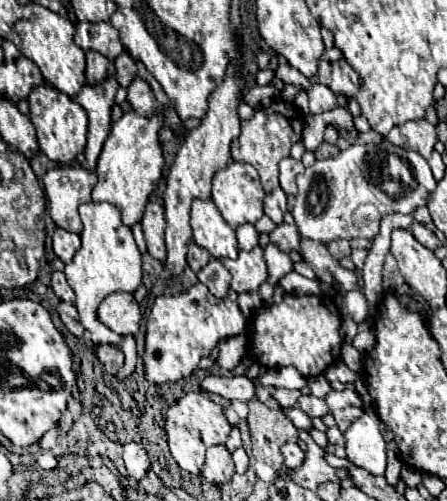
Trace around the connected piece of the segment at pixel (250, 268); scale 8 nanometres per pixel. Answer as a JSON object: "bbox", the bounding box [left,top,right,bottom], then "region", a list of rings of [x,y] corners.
{"bbox":[218,245,268,293],"region":[[[256,245],[252,251],[240,251],[238,259],[218,259],[232,275],[230,287],[236,293],[246,293],[246,291],[256,291],[268,277],[266,271],[266,261],[262,255],[262,247]]]}

